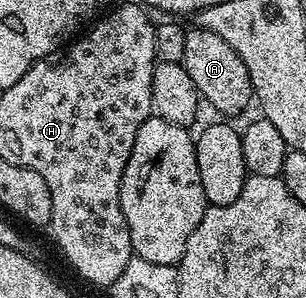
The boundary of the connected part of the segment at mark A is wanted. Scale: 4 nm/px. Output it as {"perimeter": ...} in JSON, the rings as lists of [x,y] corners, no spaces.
{"perimeter":[[[189,28],[185,35],[184,59],[181,61],[199,96],[206,100],[220,113],[234,115],[240,112],[253,98],[250,76],[243,61],[236,51],[225,43],[224,39],[212,31]]]}

